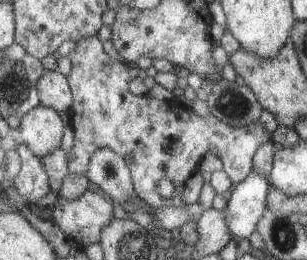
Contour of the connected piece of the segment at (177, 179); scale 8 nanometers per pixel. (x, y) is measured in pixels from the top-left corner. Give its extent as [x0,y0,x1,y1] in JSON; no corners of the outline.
[67,35,272,209]

